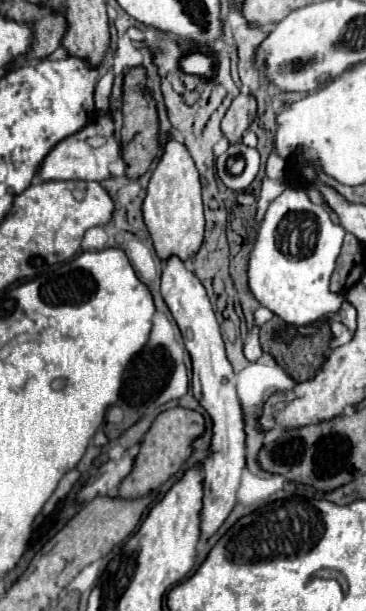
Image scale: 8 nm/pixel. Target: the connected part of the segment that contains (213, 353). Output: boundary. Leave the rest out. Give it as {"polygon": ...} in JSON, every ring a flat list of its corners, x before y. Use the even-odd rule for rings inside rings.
{"polygon":[[170,257,162,267,162,297,182,331,186,349,192,357,192,391,198,403,208,411,212,421,212,441,210,453,202,463,204,469,204,509,202,509,202,537,212,537,218,527,224,523,232,507,236,505,236,493,240,487,240,475,246,465,244,451,244,421,242,409,236,395,236,379,230,361,226,359,224,341,220,335,220,325,212,311,210,299,206,297,206,289,198,277,186,269,186,265,178,257]]}

